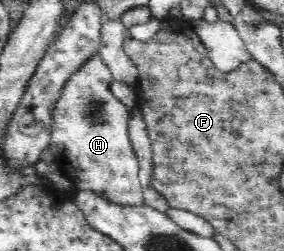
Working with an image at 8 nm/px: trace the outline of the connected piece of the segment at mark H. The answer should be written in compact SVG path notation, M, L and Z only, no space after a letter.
M96 53L90 60L84 61L67 77L54 108L50 110L51 138L50 150L55 156L63 172L69 176L76 190L93 190L108 200L118 204L143 204L143 186L139 179L139 162L134 155L128 128L130 111L121 100L111 91L114 81L110 69Z

